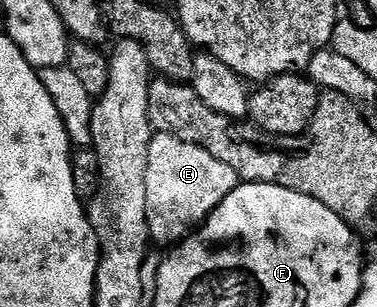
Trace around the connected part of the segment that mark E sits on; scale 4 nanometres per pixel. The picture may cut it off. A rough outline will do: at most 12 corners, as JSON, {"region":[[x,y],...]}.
{"region":[[168,132],[146,162],[153,241],[175,246],[233,190],[226,162]]}

